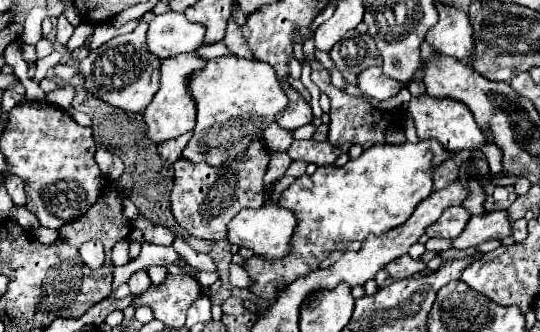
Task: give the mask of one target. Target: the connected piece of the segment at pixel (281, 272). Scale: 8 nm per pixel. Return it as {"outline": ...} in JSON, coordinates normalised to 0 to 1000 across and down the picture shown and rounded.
{"outline":[[[813,428],[772,434],[698,434],[680,446],[665,476],[646,482],[635,506],[598,500],[583,524],[554,530],[531,572],[520,578],[517,620],[550,645],[550,693],[539,729],[539,765],[524,783],[491,783],[469,771],[457,783],[454,813],[472,855],[461,867],[487,904],[506,910],[517,880],[517,855],[539,855],[591,795],[620,753],[635,753],[654,723],[676,723],[683,705],[709,705],[746,675],[769,633],[769,620],[802,578],[806,506],[835,476]]]}

